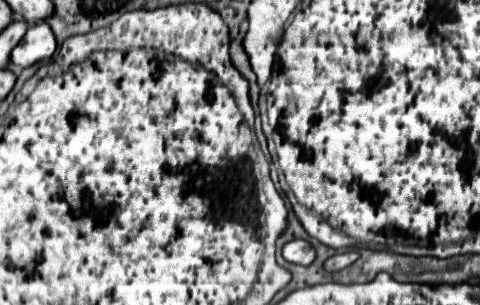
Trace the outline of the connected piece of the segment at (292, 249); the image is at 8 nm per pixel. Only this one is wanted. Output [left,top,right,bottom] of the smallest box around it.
[282,240,314,266]

